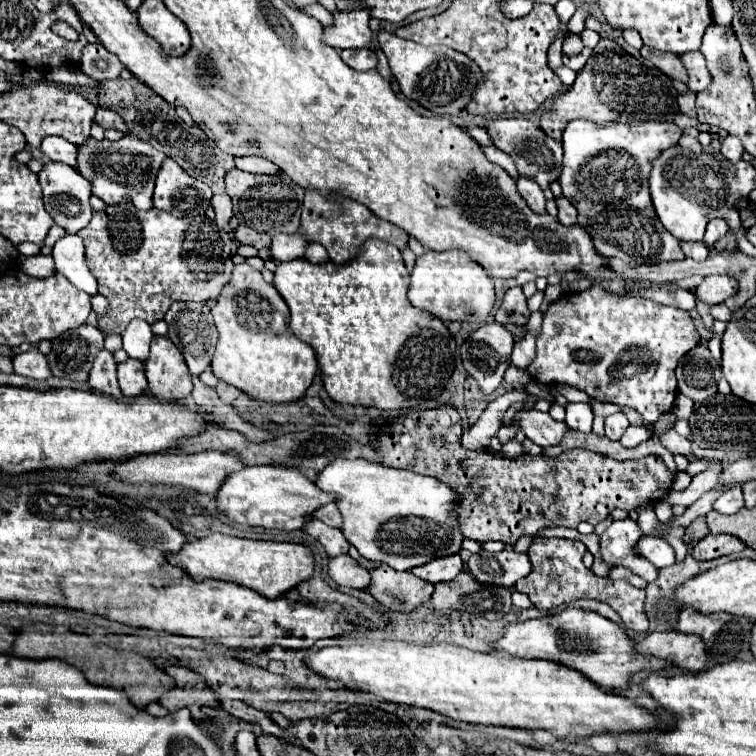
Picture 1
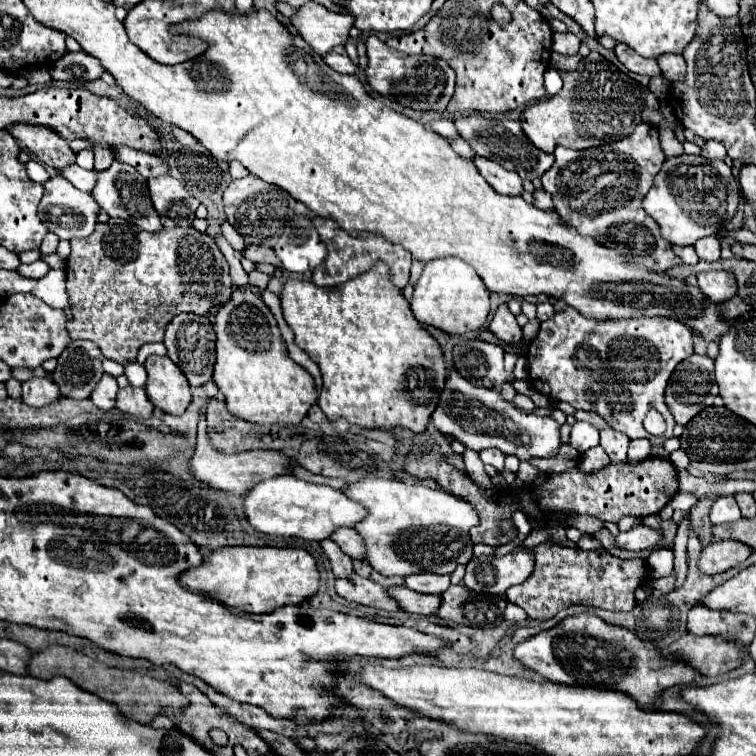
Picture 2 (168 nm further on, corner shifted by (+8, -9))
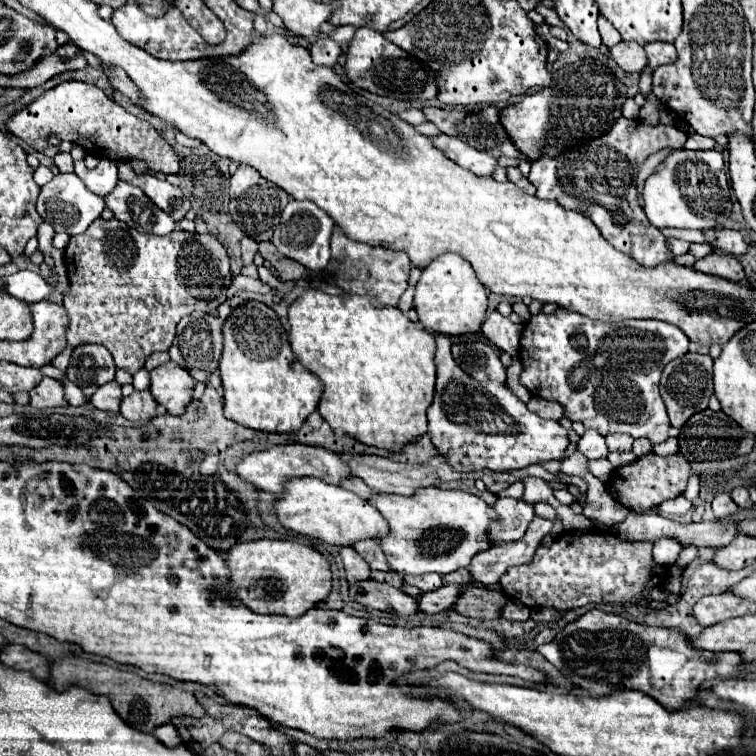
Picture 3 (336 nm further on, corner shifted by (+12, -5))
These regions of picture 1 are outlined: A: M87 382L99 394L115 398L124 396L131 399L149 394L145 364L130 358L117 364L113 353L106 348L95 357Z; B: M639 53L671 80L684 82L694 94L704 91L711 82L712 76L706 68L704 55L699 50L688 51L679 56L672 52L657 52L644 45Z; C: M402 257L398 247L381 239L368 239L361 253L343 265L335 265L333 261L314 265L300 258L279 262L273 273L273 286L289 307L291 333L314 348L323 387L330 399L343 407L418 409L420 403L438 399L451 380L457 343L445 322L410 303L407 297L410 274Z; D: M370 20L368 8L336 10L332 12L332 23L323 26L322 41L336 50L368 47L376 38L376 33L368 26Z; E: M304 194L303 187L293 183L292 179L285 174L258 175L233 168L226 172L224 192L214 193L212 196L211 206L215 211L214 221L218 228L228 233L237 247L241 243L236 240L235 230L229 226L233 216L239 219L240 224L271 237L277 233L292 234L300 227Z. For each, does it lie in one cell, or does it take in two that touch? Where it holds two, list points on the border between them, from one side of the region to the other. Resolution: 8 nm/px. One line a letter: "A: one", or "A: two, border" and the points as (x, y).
A: two, border (117, 364), (116, 377), (123, 395)
B: two, border (679, 56), (679, 61), (686, 71), (685, 84)
C: one
D: one
E: two, border (222, 192), (229, 196), (233, 215)

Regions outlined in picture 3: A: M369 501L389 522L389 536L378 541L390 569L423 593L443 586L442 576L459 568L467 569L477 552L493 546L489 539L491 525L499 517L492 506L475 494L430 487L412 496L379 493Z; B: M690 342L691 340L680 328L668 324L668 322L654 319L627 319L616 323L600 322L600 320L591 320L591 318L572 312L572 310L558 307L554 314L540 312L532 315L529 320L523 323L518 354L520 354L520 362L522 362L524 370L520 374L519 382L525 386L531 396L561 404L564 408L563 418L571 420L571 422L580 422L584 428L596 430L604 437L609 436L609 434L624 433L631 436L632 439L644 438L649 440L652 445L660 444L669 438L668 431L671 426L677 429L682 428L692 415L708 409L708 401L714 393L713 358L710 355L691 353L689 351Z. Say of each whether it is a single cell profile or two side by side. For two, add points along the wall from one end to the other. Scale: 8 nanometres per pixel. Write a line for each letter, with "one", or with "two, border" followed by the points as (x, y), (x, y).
A: two, border (402, 575), (434, 572), (441, 576)
B: two, border (689, 351), (673, 359), (663, 369), (658, 383), (659, 394), (665, 405), (671, 425)

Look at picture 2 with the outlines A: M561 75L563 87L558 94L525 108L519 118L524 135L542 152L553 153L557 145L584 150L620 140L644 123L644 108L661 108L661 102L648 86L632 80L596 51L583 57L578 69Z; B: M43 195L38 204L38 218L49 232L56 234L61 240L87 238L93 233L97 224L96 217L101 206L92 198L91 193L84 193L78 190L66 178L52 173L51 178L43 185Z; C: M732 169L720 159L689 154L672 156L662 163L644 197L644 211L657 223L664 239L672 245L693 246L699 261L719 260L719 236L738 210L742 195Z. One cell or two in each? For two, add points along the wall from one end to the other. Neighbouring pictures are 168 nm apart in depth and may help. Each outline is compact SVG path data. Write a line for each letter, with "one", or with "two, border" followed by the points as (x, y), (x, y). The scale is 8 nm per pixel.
A: one
B: one
C: two, border (719, 235), (712, 234), (700, 237), (693, 245)

